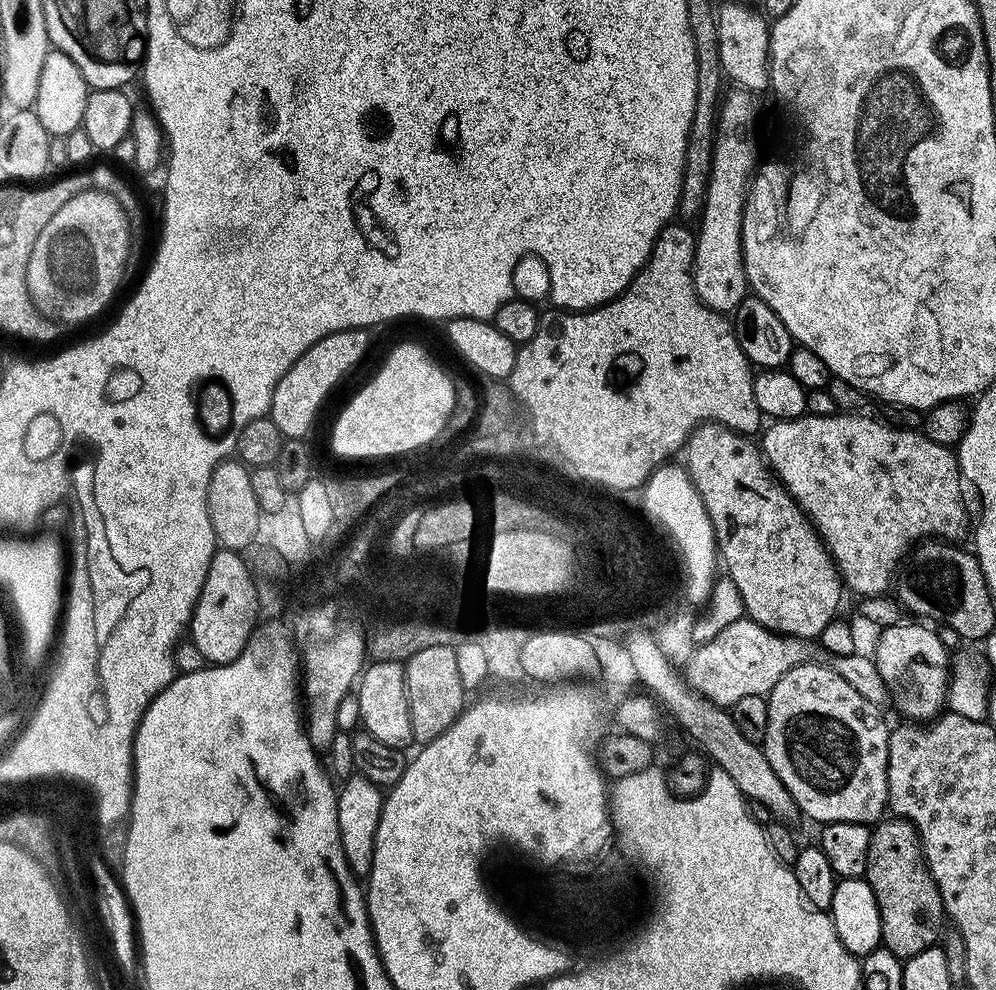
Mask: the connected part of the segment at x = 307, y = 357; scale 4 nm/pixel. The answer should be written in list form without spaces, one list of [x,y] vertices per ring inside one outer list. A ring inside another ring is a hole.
[[[362,328],[338,330],[330,333],[322,342],[314,342],[278,382],[272,399],[270,418],[285,438],[304,438],[311,430],[324,399],[336,388],[336,383],[368,352],[369,333]]]

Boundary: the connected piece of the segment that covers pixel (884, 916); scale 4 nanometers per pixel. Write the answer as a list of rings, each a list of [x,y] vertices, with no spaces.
[[[884,818],[872,828],[863,879],[867,880],[870,890],[874,890],[878,902],[883,947],[891,950],[900,961],[908,961],[939,941],[936,939],[944,924],[946,928],[944,903],[928,869],[918,830],[909,820]]]

